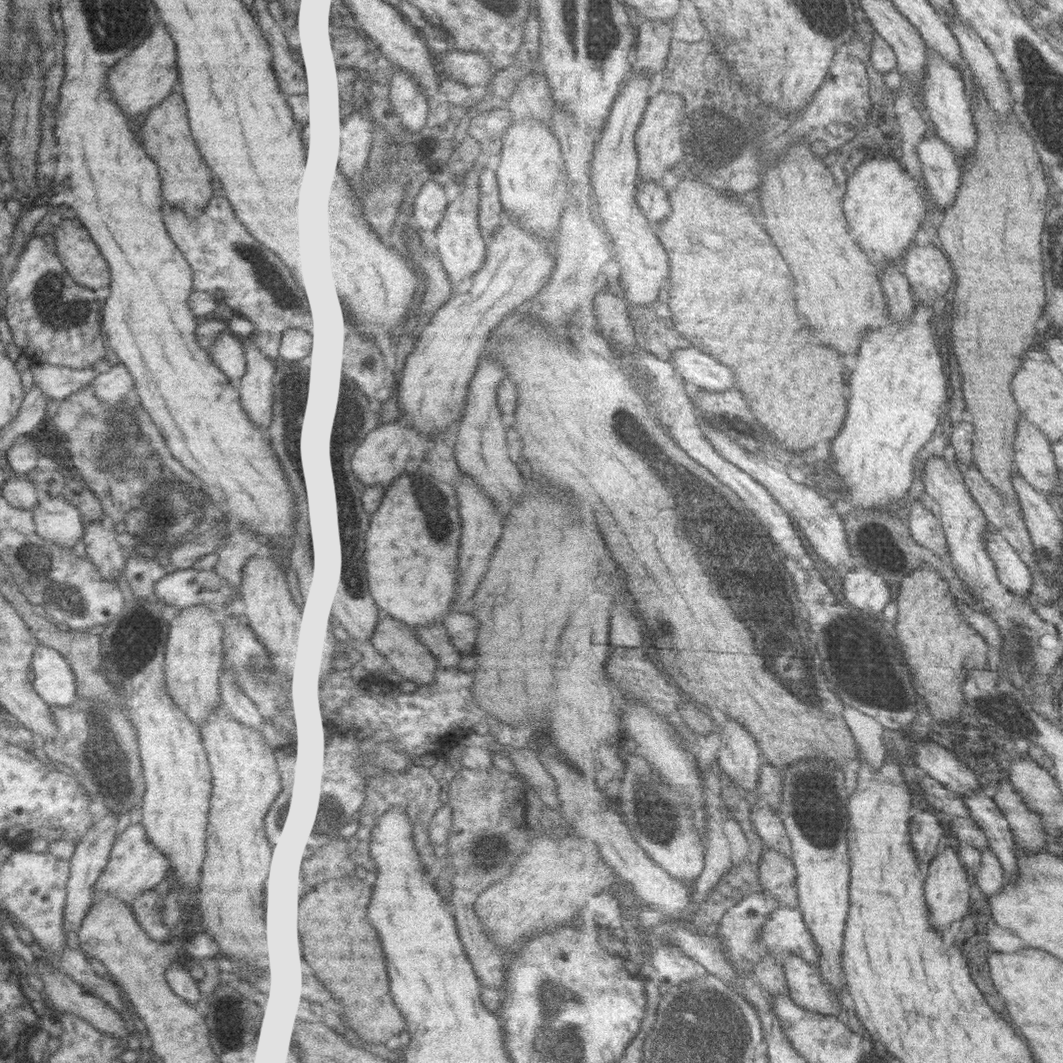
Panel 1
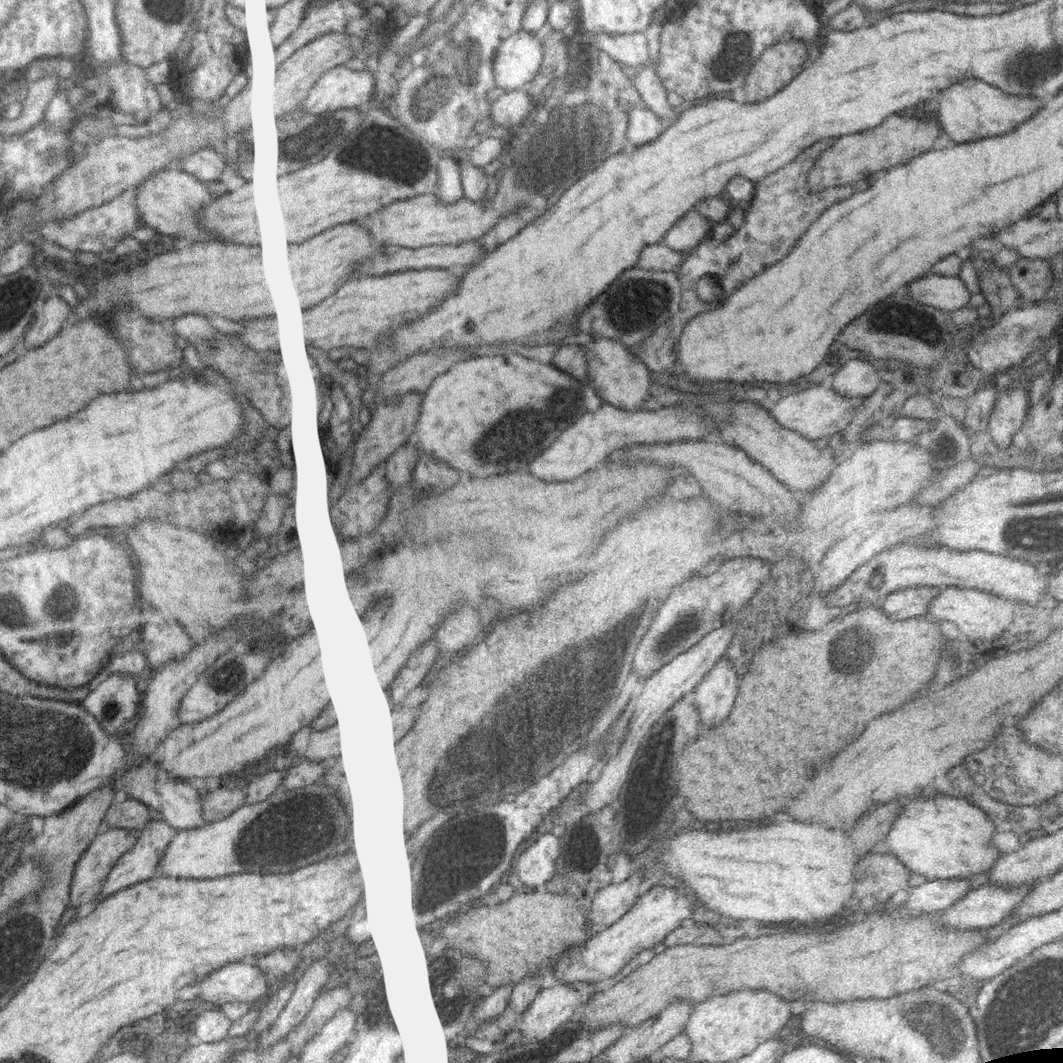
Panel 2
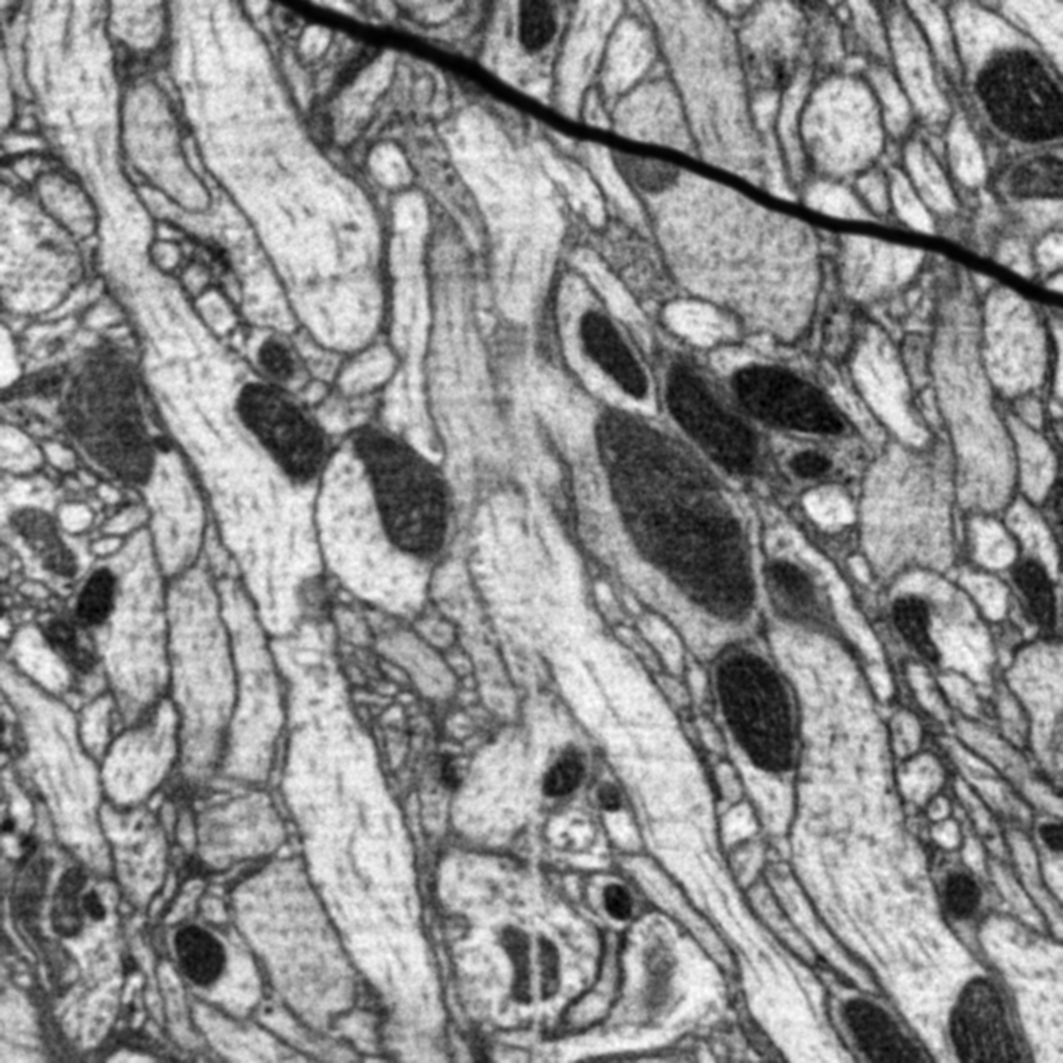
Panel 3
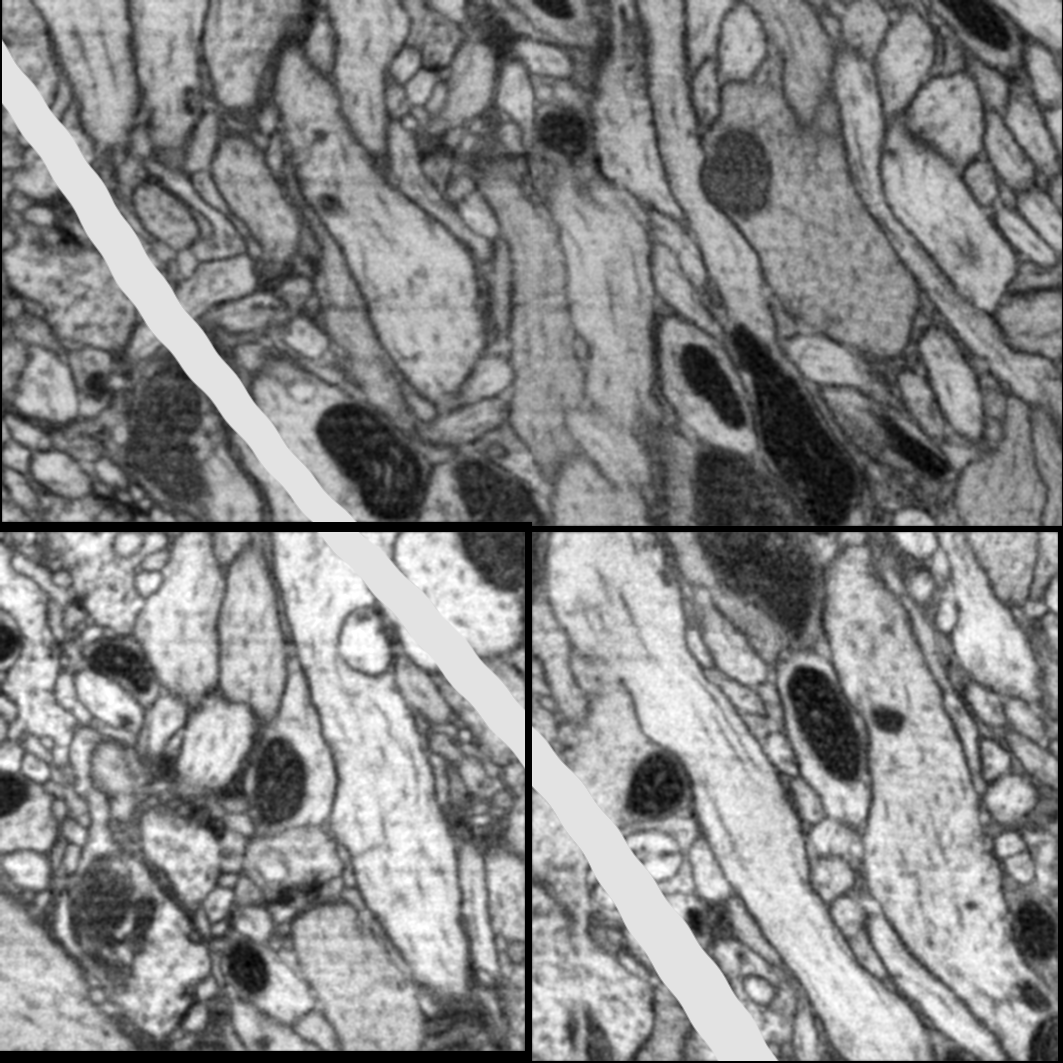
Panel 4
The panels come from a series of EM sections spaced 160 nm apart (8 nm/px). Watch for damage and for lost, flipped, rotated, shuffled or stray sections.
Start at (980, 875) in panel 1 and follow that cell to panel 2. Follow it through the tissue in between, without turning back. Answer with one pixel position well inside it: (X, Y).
(211, 1026)

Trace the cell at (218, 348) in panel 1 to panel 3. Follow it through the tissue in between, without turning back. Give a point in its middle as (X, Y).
(213, 309)

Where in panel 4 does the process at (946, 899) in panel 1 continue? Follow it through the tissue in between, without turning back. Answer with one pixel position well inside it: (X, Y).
(1010, 800)

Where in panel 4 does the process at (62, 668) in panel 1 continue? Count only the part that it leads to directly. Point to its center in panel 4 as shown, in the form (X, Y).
(105, 700)

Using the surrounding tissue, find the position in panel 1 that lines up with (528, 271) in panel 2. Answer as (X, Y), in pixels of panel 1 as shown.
(260, 515)

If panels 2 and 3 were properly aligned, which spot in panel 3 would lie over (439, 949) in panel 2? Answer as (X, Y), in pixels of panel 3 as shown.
(897, 633)

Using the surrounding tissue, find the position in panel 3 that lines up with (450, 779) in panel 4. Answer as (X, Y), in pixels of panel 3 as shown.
(398, 743)

